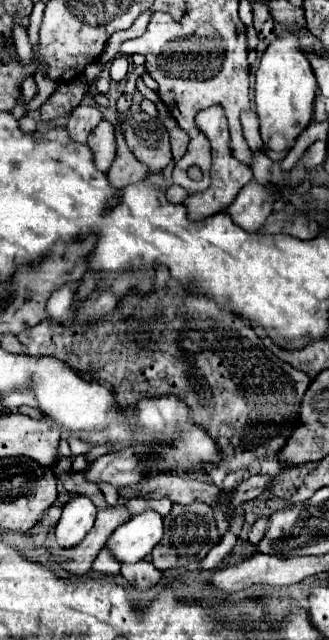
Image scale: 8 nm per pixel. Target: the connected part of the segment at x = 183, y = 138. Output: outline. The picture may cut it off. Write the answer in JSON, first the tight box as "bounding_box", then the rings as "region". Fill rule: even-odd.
{"bounding_box":[158,115,190,161],"region":[[[158,115],[158,119],[160,119],[160,121],[164,121],[166,129],[170,131],[174,161],[180,161],[180,159],[184,157],[184,153],[186,153],[186,147],[188,147],[188,143],[190,143],[190,137],[188,137],[188,135],[186,135],[178,125],[176,125],[176,121],[174,121],[174,119],[170,119],[170,117],[162,117],[162,115]]]}

